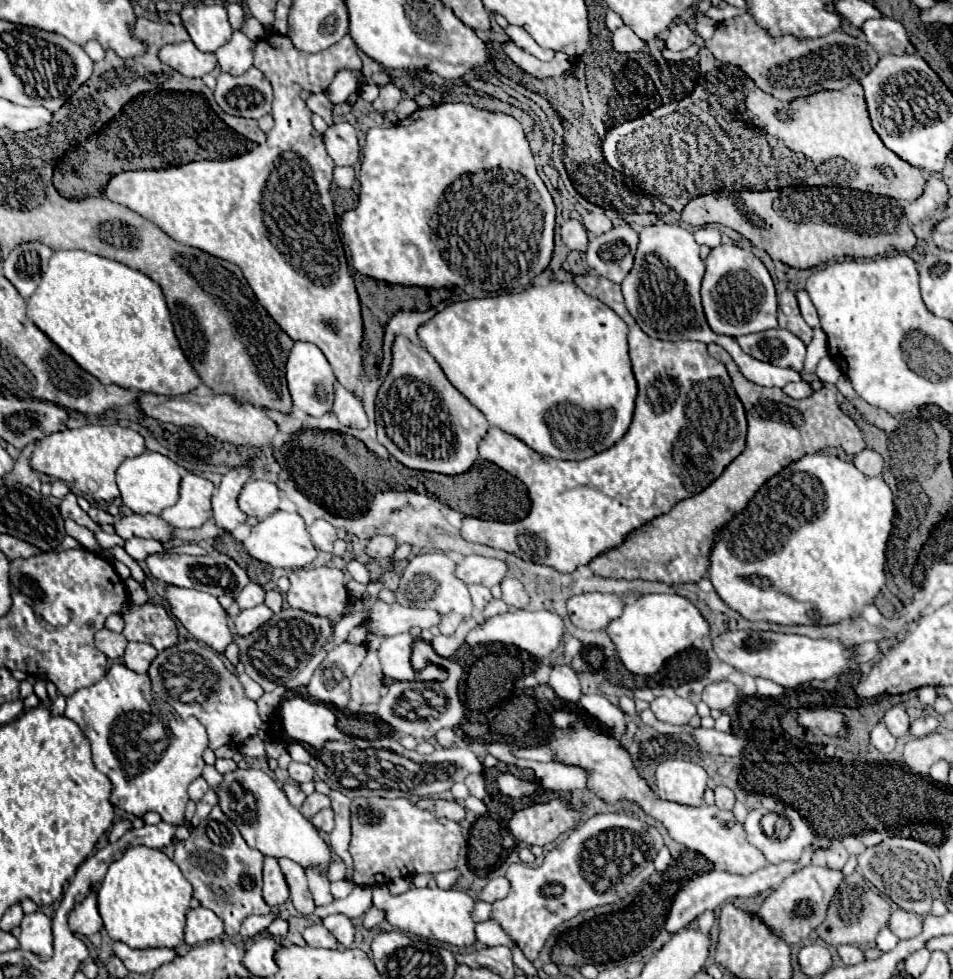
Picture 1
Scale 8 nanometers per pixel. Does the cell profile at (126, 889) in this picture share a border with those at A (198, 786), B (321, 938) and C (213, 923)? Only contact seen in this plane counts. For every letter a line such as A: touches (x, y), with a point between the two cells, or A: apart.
A: apart
B: apart
C: touches (184, 927)

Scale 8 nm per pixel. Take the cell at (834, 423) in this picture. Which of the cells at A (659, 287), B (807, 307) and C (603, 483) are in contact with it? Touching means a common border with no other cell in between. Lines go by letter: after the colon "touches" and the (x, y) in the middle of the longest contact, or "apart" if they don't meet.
A: touches (740, 369)
B: apart
C: touches (713, 479)

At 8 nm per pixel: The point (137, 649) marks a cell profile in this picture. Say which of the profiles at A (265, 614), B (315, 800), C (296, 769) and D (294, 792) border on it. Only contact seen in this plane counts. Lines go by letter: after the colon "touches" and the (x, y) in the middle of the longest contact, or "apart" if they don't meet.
A: apart
B: apart
C: apart
D: apart

